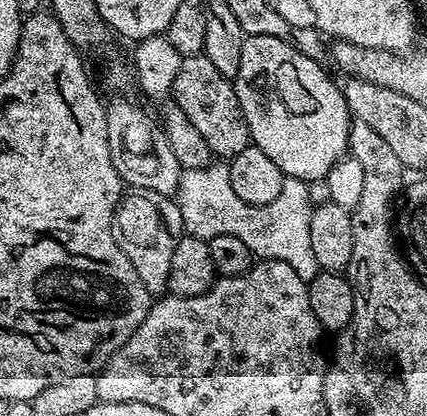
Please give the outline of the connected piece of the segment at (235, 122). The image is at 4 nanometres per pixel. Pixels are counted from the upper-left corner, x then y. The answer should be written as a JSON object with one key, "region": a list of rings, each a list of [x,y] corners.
{"region":[[[204,54],[181,58],[179,74],[175,74],[171,100],[179,106],[179,110],[183,110],[183,114],[187,114],[187,122],[191,122],[195,130],[199,130],[203,142],[207,142],[214,157],[231,158],[239,154],[239,150],[250,147],[249,127],[243,118],[233,81],[230,77],[219,74],[219,70],[211,63],[211,58]]]}

